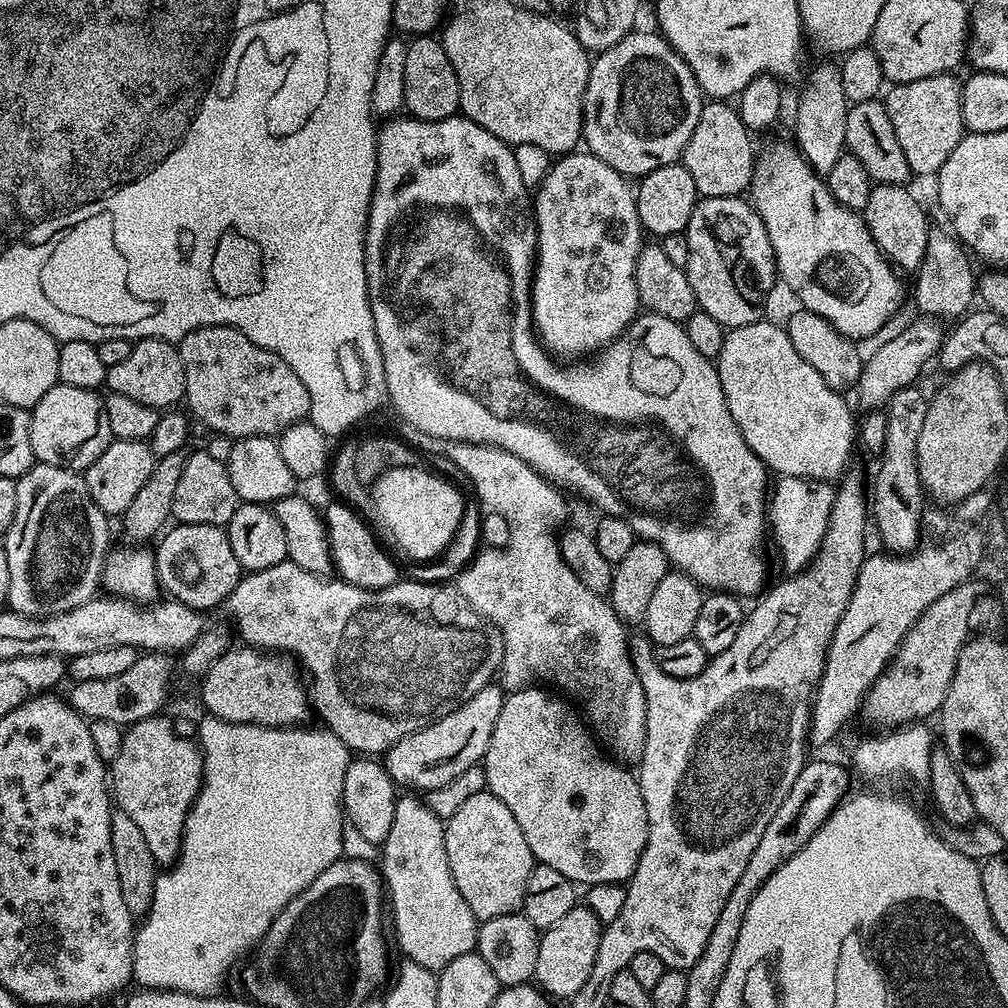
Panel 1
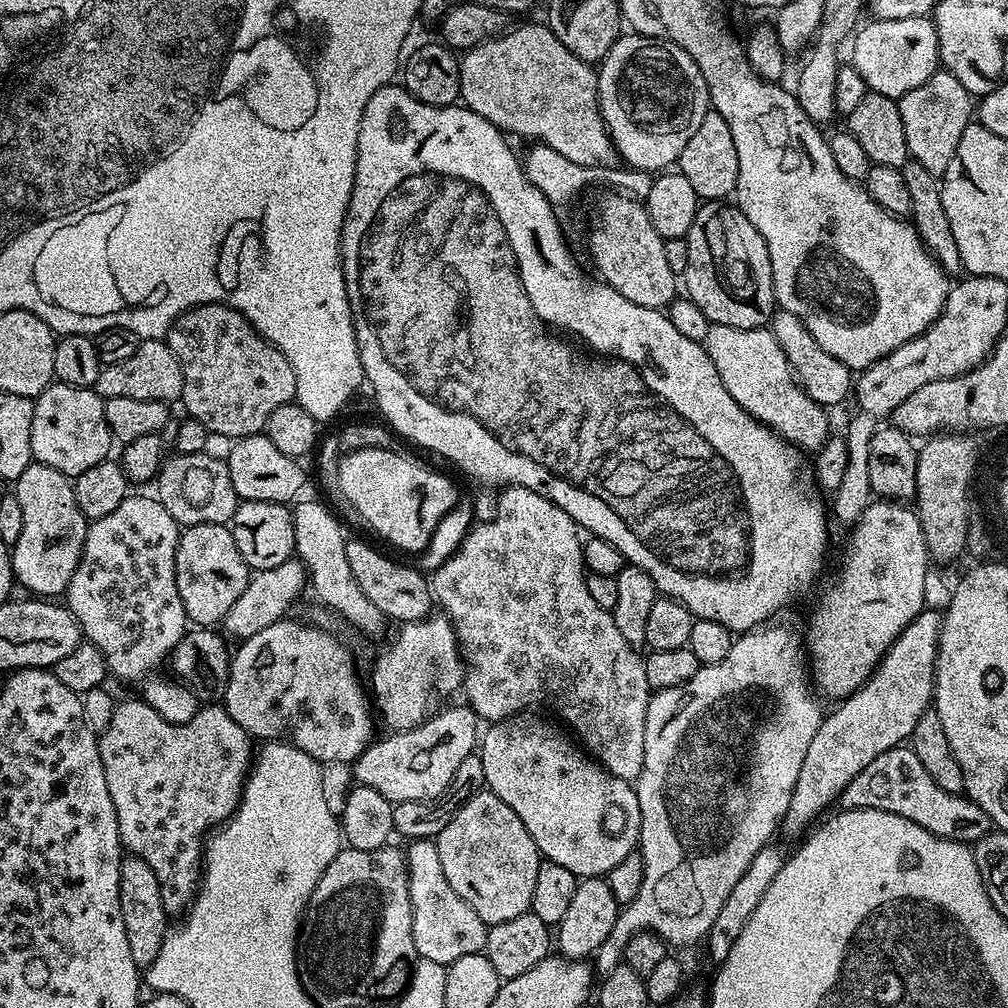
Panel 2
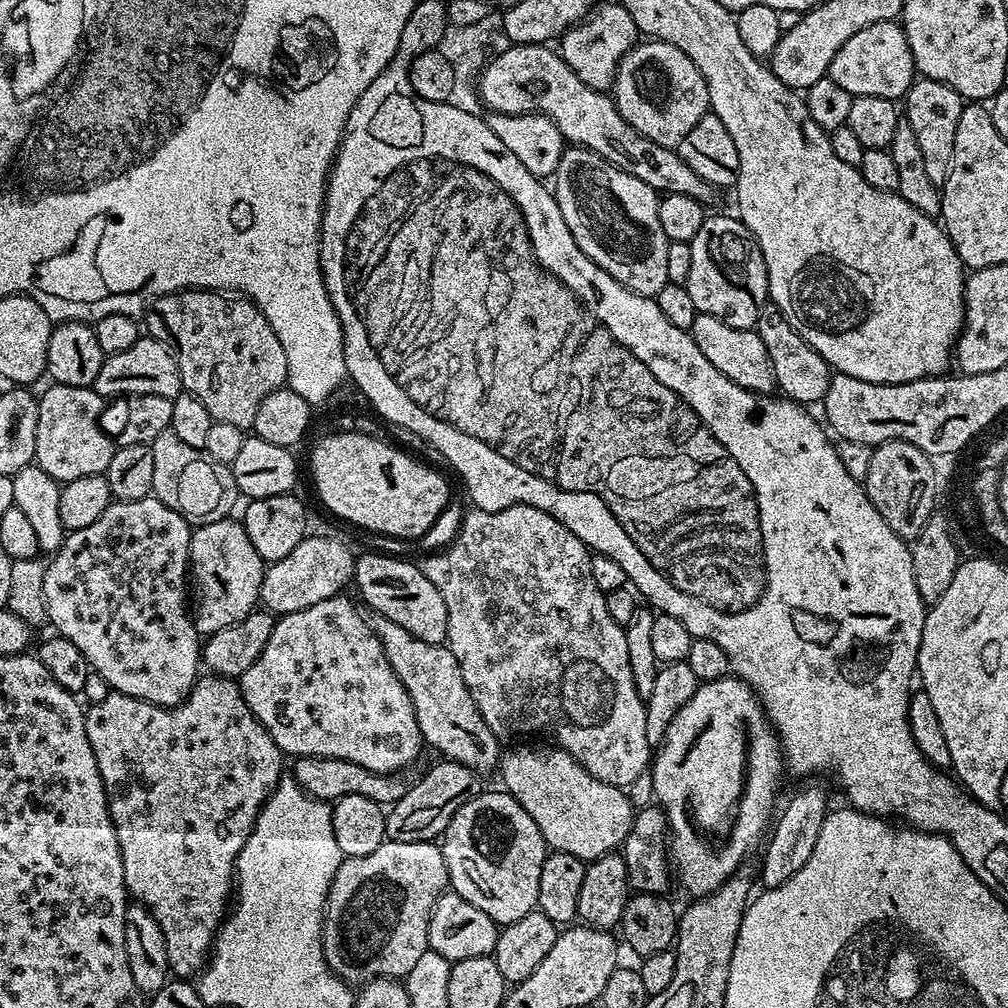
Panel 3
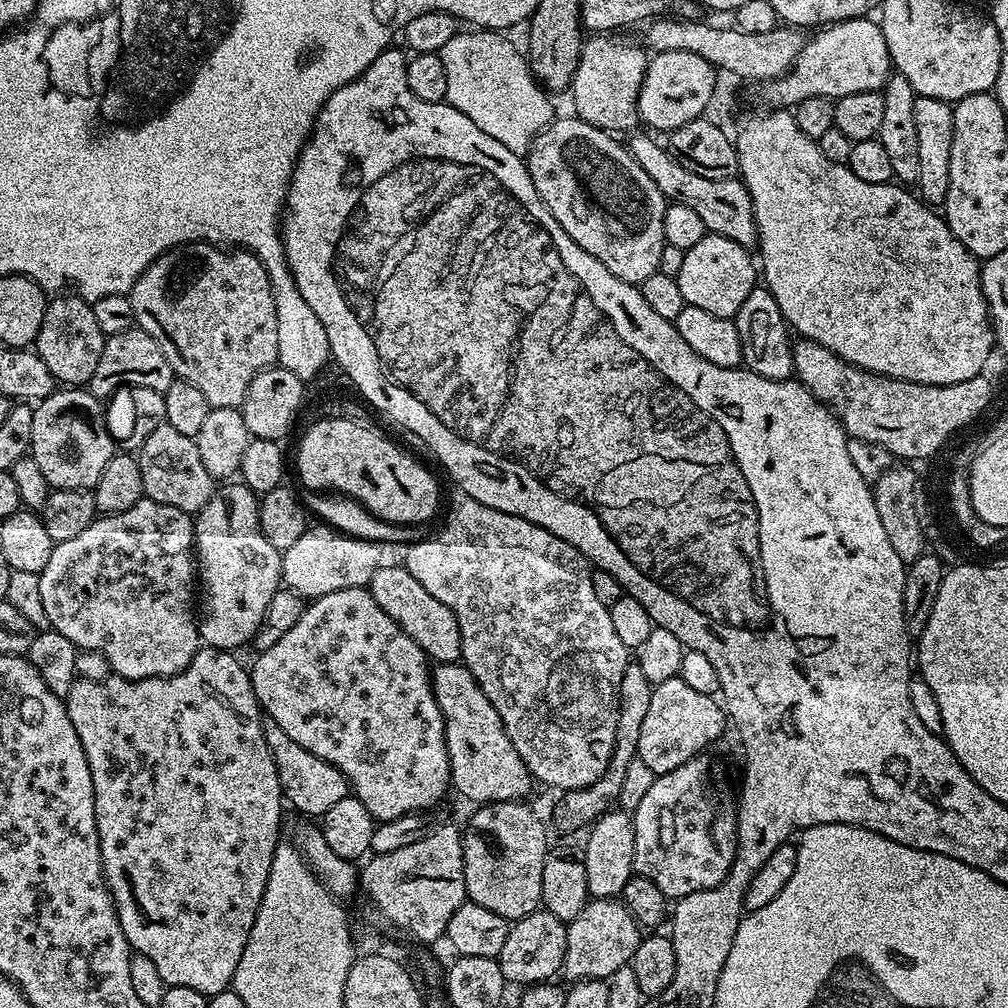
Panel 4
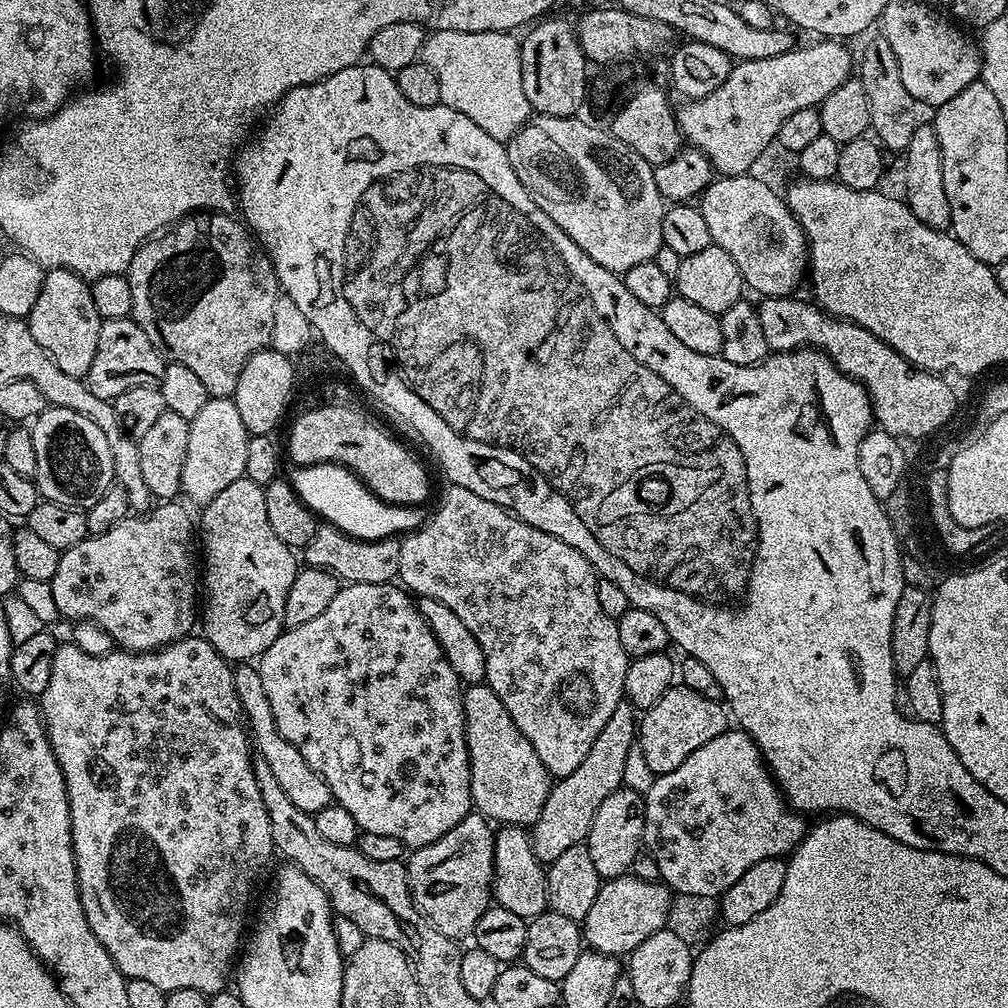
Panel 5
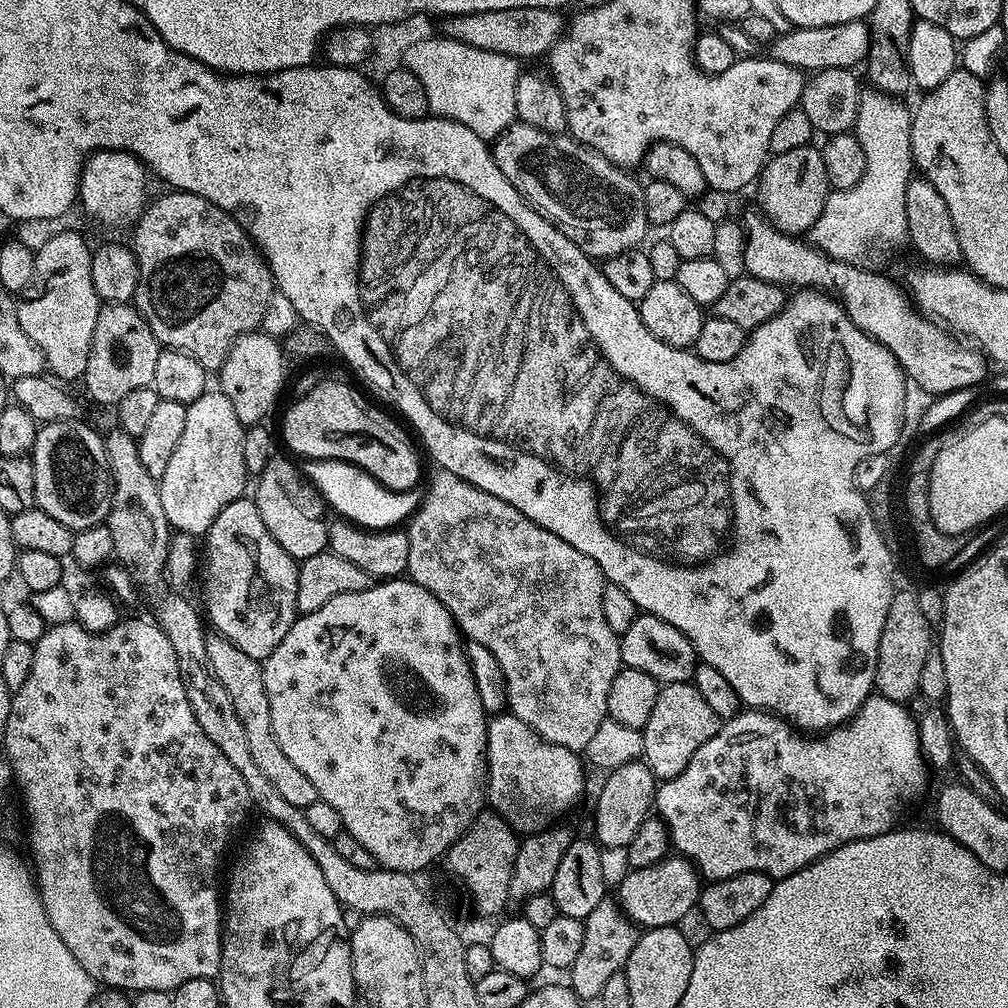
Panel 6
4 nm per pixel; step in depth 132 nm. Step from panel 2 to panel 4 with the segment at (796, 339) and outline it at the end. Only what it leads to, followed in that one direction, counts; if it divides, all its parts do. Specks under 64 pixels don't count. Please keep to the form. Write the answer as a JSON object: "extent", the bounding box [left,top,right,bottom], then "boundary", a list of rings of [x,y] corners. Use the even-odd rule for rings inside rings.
{"extent":[734,286,796,380],"boundary":[[[758,286],[750,290],[746,302],[734,317],[738,338],[742,342],[743,367],[749,372],[771,380],[791,380],[796,371],[794,354],[792,353],[793,337],[782,310],[778,310],[778,302],[774,294],[770,294],[767,286]]]}

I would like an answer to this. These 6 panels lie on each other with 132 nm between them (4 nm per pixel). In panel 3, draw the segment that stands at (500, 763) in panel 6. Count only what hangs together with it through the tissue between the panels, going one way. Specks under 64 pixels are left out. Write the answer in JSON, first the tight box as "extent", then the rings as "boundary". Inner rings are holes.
{"extent":[370,615,502,774],"boundary":[[[373,615],[370,623],[372,629],[376,632],[376,637],[382,642],[390,666],[398,674],[402,686],[406,686],[406,690],[410,694],[410,702],[414,706],[414,714],[418,718],[418,726],[420,727],[420,733],[424,735],[425,745],[429,749],[431,747],[437,748],[443,759],[465,764],[467,768],[474,769],[478,774],[485,774],[484,772],[490,771],[491,768],[493,771],[502,755],[501,741],[490,730],[490,726],[486,726],[470,690],[462,678],[458,658],[454,658],[452,651],[444,644],[431,644],[430,642],[413,640],[409,632],[402,630],[402,626],[398,626],[398,622],[390,622],[390,618],[385,616]]]}

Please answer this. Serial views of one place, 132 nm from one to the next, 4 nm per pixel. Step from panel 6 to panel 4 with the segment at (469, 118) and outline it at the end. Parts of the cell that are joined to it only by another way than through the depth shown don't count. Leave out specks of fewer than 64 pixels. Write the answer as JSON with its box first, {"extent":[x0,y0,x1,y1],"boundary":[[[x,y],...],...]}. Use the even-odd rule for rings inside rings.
{"extent":[438,30,554,157],"boundary":[[[468,30],[472,32],[457,31],[454,38],[450,38],[450,42],[446,42],[446,46],[442,46],[442,50],[438,55],[442,58],[442,67],[446,69],[446,94],[448,95],[447,103],[452,107],[457,108],[462,114],[466,114],[466,118],[470,118],[470,122],[474,122],[474,126],[478,126],[478,130],[484,131],[485,134],[490,134],[490,138],[498,138],[498,142],[502,142],[502,146],[506,146],[510,150],[514,150],[514,154],[527,157],[528,150],[532,143],[536,141],[537,136],[552,123],[554,113],[552,113],[552,100],[547,91],[542,87],[539,80],[532,75],[531,67],[528,63],[527,55],[523,51],[520,52],[507,40],[507,35],[501,34],[496,30]]]}

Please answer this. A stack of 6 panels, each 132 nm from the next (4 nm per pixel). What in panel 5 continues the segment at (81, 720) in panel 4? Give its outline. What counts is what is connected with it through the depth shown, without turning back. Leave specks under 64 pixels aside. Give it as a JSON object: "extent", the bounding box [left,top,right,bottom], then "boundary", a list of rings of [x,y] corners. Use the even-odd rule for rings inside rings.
{"extent":[38,634,274,994],"boundary":[[[200,634],[186,635],[152,652],[113,650],[101,656],[88,654],[76,644],[65,642],[57,647],[54,664],[50,666],[50,682],[46,682],[46,688],[38,698],[40,717],[44,719],[44,729],[48,732],[48,741],[58,758],[68,791],[72,853],[76,859],[78,890],[86,922],[90,922],[90,930],[94,930],[98,942],[106,946],[110,958],[114,958],[125,978],[151,982],[165,994],[174,990],[198,990],[211,994],[223,992],[229,987],[234,961],[241,951],[242,937],[246,932],[244,919],[248,916],[252,887],[264,863],[274,856],[270,817],[266,814],[266,806],[262,804],[258,778],[254,778],[254,752],[250,747],[250,733],[242,719],[238,694],[234,690],[233,671],[233,665],[220,656],[212,643]]]}

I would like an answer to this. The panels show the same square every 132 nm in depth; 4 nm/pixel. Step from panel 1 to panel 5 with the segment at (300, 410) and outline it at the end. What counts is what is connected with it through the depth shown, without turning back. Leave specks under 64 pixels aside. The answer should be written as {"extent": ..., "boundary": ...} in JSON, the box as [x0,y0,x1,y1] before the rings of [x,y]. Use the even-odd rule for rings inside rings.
{"extent":[126,212,282,398],"boundary":[[[193,212],[191,216],[176,221],[167,230],[161,231],[141,244],[126,273],[130,282],[130,298],[132,299],[131,319],[135,320],[138,326],[142,326],[142,330],[146,330],[146,338],[150,338],[150,342],[154,342],[156,349],[171,363],[187,366],[201,380],[202,386],[206,386],[208,395],[212,398],[235,397],[242,366],[246,366],[246,362],[253,354],[261,352],[273,343],[276,335],[276,304],[282,299],[282,289],[271,258],[254,239],[251,231],[235,215],[233,216],[223,212]]]}

